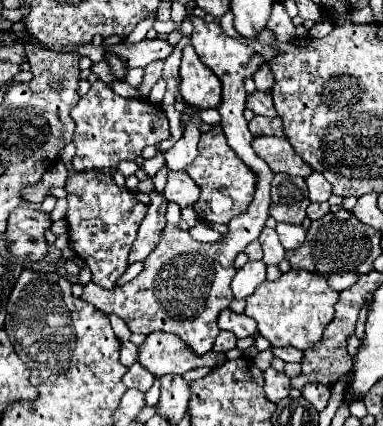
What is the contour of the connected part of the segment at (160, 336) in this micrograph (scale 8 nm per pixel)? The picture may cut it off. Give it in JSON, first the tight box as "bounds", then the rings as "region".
{"bounds":[138,331,226,377],"region":[[[162,331],[150,333],[146,341],[140,345],[140,355],[138,355],[138,363],[144,365],[156,377],[182,375],[190,369],[216,367],[224,361],[226,357],[214,351],[198,357],[178,337],[174,337],[172,333],[162,333]]]}

